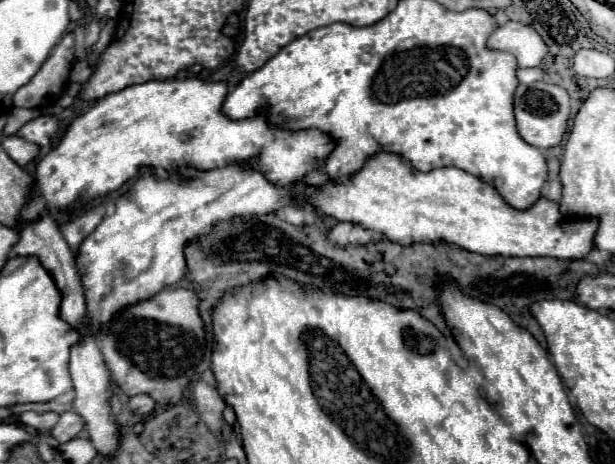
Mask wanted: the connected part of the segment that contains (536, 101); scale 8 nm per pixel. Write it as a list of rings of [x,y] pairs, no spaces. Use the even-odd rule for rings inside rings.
[[[535,82],[535,84],[519,84],[515,90],[515,120],[519,136],[537,148],[551,148],[563,140],[569,120],[569,94],[555,84]]]

